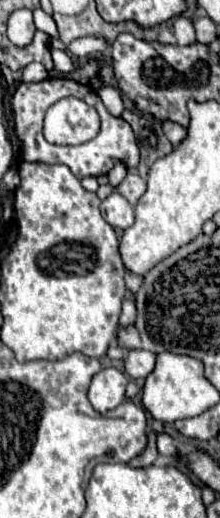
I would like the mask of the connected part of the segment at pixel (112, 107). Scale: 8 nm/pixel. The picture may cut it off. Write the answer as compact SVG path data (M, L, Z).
M107 86L107 88L101 88L97 94L99 94L99 98L103 100L105 108L107 108L113 116L121 116L121 112L123 112L123 100L121 100L119 90Z

